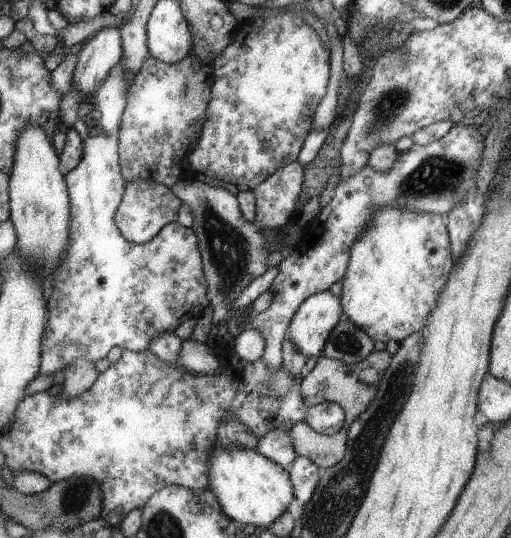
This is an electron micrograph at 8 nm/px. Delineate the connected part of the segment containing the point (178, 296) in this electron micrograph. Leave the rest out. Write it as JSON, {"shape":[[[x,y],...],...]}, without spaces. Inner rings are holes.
{"shape":[[[121,60],[111,69],[105,82],[91,96],[89,105],[84,108],[80,118],[78,118],[73,125],[73,128],[82,136],[83,156],[81,162],[73,171],[65,173],[66,187],[69,189],[70,195],[71,244],[67,249],[66,259],[62,260],[52,282],[53,288],[50,292],[49,300],[49,322],[46,326],[45,339],[42,340],[41,372],[43,374],[57,373],[63,370],[69,363],[73,363],[78,359],[87,358],[87,360],[95,363],[97,360],[105,358],[107,354],[109,354],[109,350],[114,346],[119,346],[122,349],[129,349],[135,352],[147,351],[151,339],[157,338],[163,331],[174,330],[184,320],[198,318],[203,314],[203,309],[210,306],[209,299],[206,297],[207,286],[202,264],[202,255],[199,252],[198,235],[193,228],[184,227],[175,220],[166,224],[153,240],[150,240],[145,244],[135,244],[133,241],[128,241],[126,237],[122,235],[122,232],[115,222],[116,212],[127,185],[127,182],[122,175],[121,161],[119,160],[118,153],[118,135],[121,132],[122,114],[123,111],[126,110],[126,96],[129,94],[129,85],[125,82],[124,74],[125,71]]]}

